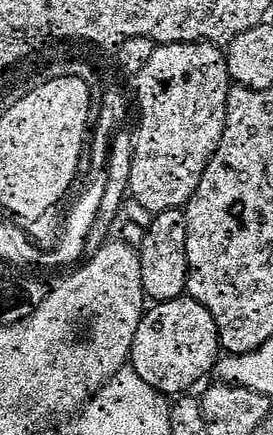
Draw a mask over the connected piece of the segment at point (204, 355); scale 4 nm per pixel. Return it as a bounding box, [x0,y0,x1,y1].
[130,295,219,395]

